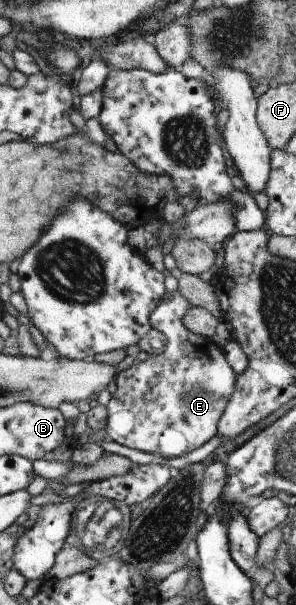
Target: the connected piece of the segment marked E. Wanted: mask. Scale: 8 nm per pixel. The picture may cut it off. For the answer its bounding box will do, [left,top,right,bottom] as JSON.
[106,290,238,458]

